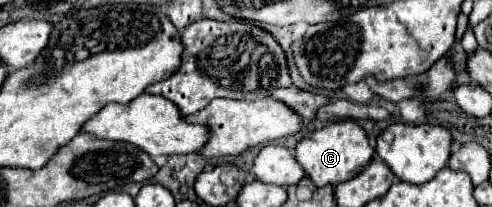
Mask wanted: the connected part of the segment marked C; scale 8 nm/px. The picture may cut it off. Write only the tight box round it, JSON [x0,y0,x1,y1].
[295,121,373,187]

